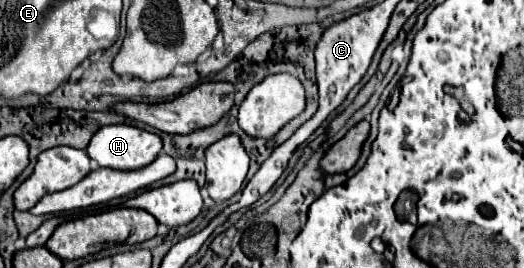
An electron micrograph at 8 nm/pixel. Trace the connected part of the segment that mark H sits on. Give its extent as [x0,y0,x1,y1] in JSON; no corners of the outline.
[87,124,163,170]

